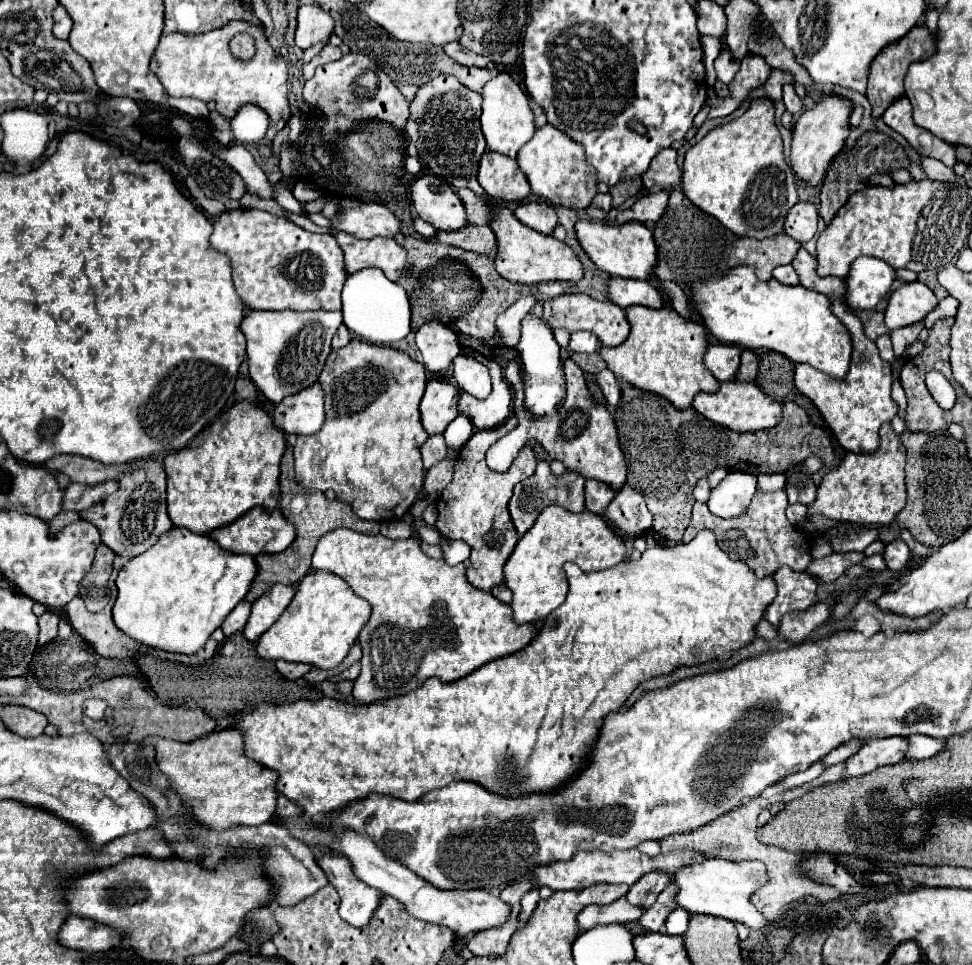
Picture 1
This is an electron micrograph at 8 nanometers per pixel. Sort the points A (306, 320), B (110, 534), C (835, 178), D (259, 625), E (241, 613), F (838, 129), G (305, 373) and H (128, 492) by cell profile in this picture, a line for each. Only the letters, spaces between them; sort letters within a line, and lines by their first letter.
A G
B H
C
D
E
F

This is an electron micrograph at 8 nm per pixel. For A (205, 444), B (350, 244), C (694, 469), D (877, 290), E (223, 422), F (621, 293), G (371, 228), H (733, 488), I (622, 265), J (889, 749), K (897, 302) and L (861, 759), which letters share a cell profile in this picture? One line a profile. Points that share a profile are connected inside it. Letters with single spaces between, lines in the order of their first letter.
A E
B
C
D
F
G
H
I
J L
K

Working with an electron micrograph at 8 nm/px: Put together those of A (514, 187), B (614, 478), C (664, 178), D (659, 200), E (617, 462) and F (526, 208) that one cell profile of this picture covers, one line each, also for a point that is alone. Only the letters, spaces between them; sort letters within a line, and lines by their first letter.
A
B E
C
D
F

